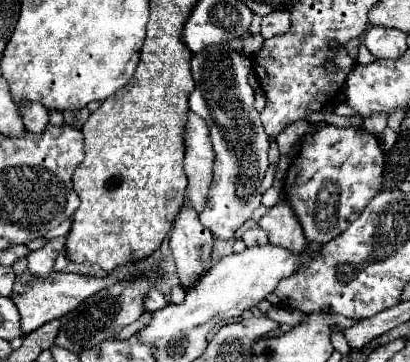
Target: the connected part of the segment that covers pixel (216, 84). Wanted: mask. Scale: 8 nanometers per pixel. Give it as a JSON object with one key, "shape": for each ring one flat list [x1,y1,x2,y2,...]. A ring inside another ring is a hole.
{"shape":[[211,46,193,56,191,72,195,90,189,96,189,108,207,122,215,150,215,180,199,220,215,238,227,240,233,238,237,228,241,228,251,218,253,210,261,206,259,186,269,166,267,152,271,140,261,126,259,112,253,108,255,90,247,80,251,72,249,56,239,54,229,46]]}

